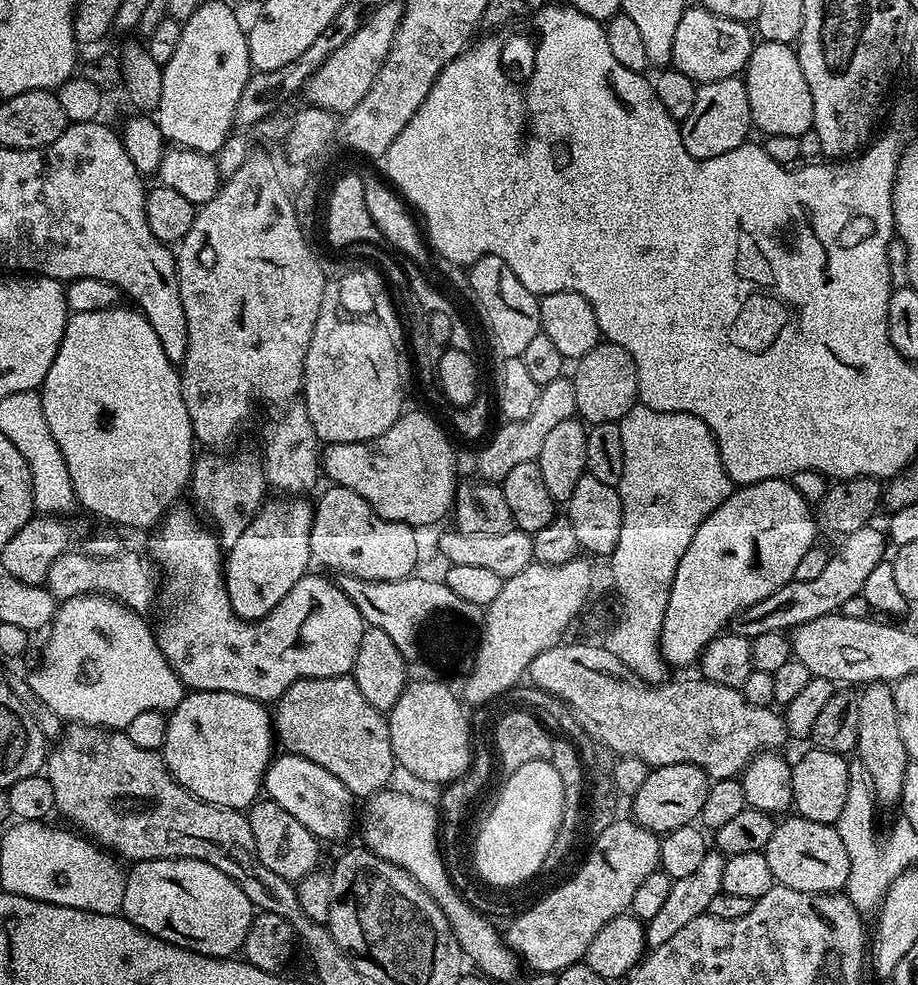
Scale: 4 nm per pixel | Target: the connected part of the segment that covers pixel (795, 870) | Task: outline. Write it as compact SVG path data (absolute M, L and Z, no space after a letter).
M795 814L784 819L777 823L763 850L773 881L799 893L839 893L849 878L850 862L835 825L812 822Z

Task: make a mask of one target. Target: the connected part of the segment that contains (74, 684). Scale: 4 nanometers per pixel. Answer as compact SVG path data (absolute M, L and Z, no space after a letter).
M104 594L77 596L56 609L50 625L52 637L44 648L44 661L32 676L32 692L64 720L80 726L99 726L109 730L127 729L130 718L146 710L171 710L186 694L185 685L168 659L160 652L153 629L143 615Z

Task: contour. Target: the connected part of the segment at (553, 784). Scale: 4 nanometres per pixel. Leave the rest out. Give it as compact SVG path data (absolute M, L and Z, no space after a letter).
M551 760L526 762L526 766L518 766L518 770L507 773L504 785L488 812L488 817L480 824L480 833L476 836L476 872L481 881L493 880L500 888L512 888L516 880L531 881L528 868L542 868L542 858L548 848L554 846L556 829L562 822L564 813L564 795L562 794L562 778L556 776Z

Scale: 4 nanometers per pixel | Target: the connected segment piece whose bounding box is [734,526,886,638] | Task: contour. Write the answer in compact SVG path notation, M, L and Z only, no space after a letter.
M869 526L862 530L854 530L839 543L836 552L834 548L828 557L826 570L822 570L818 578L814 578L811 582L792 580L786 586L774 590L770 598L762 598L762 602L750 606L735 617L735 631L749 638L771 632L787 633L806 622L814 622L814 618L839 613L843 609L840 608L843 604L850 603L855 596L857 599L863 593L866 578L870 578L874 566L878 566L885 559L886 536L881 529L879 532L875 526Z

